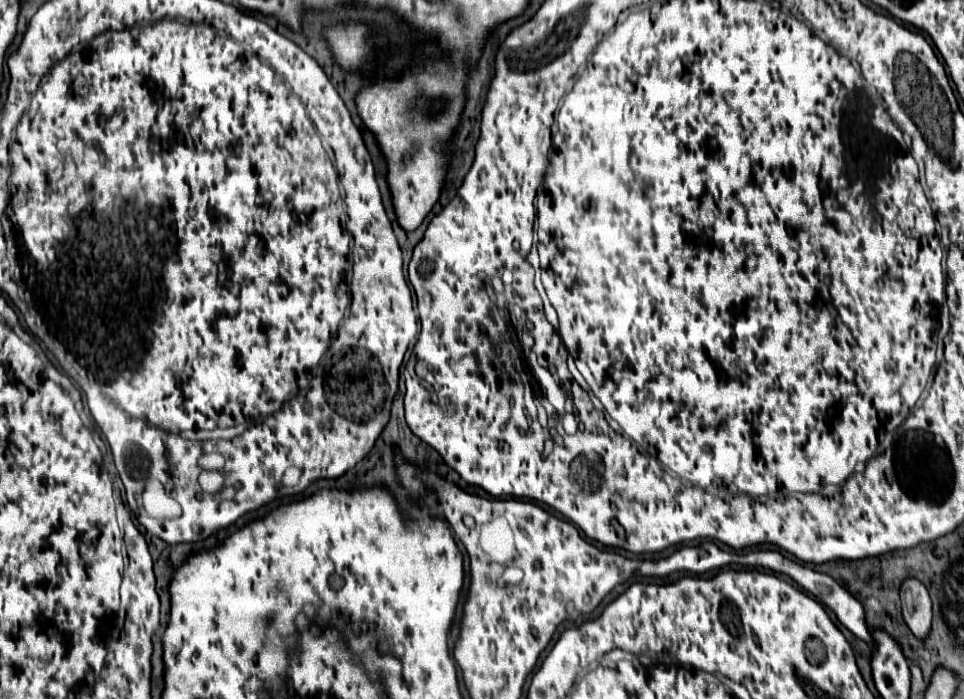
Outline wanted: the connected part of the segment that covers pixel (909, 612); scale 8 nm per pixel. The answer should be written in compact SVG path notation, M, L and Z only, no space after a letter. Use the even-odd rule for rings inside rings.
M905 578L901 584L903 618L917 638L925 638L931 628L931 598L917 578Z

